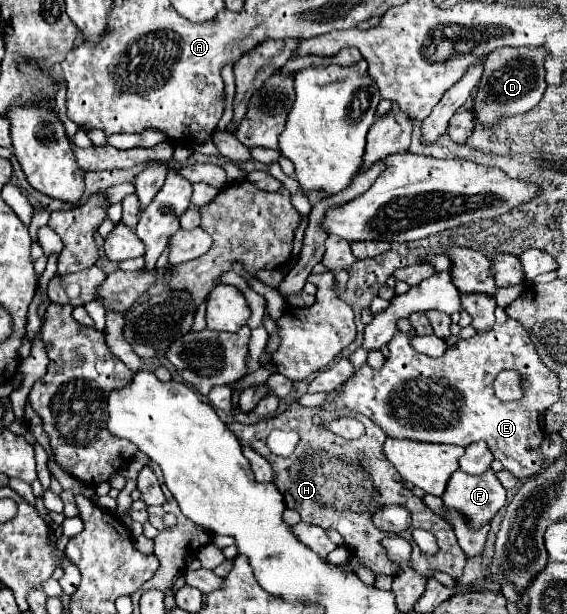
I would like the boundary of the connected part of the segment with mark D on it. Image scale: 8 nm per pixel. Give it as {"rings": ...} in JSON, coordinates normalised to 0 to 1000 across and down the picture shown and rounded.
{"rings":[[[896,75],[875,80],[866,90],[859,90],[848,138],[841,145],[841,158],[834,168],[838,194],[845,200],[869,204],[894,187],[912,187],[912,184],[926,184],[940,178],[954,164],[965,145],[961,109],[958,109],[961,90],[965,83],[958,77],[933,80],[933,77]]]}

